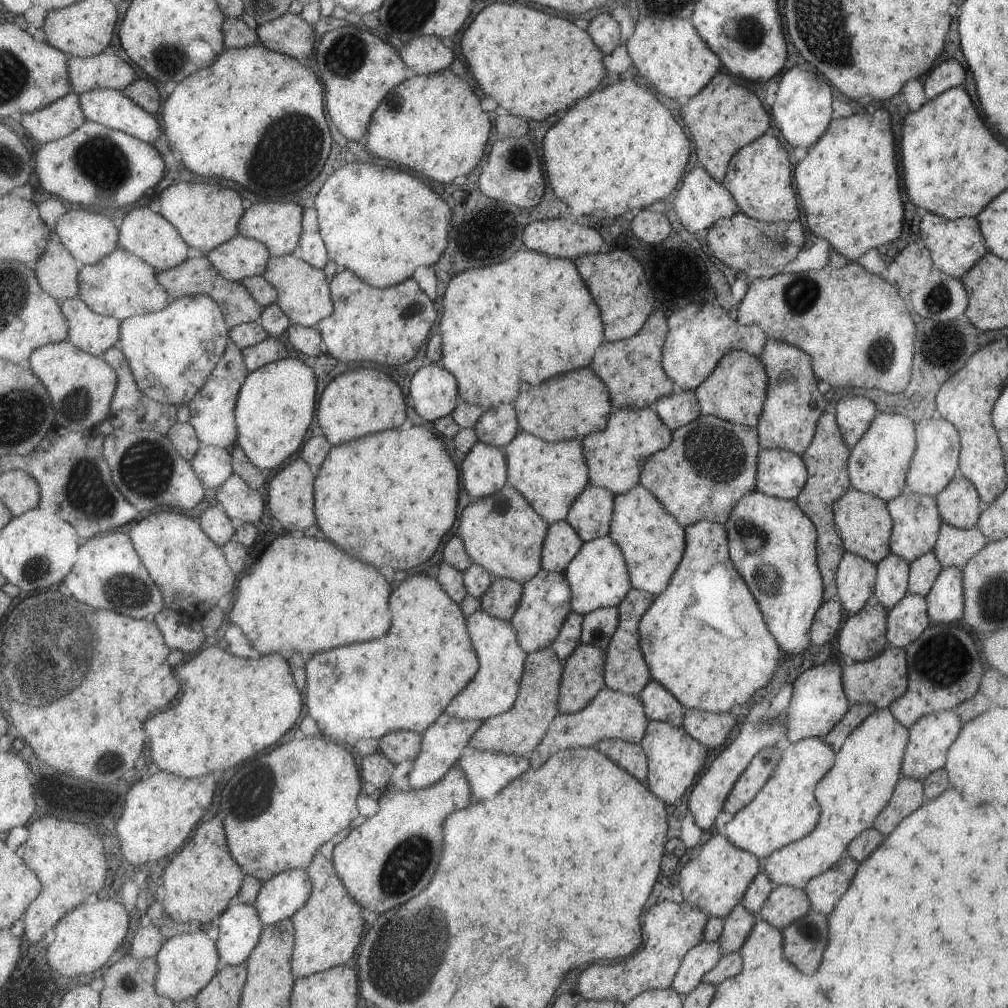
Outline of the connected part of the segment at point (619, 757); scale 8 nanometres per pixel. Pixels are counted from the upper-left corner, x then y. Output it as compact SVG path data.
M603 739L595 748L605 756L611 756L615 764L627 768L644 786L648 784L648 758L640 743L628 743L621 739Z

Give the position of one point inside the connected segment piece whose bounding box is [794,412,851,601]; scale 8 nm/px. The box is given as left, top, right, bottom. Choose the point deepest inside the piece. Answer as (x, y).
(826, 457)

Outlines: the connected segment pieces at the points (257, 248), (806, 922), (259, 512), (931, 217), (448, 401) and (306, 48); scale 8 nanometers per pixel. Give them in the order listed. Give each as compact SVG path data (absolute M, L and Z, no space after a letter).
M241 234L205 255L218 268L223 278L240 283L243 279L263 275L272 258L266 244Z
M809 910L794 920L782 932L782 955L803 974L813 974L819 968L821 952L828 939L827 916Z
M234 473L217 489L217 500L232 518L248 523L258 523L267 510L263 491L254 489L239 474Z
M918 208L917 214L921 217L918 225L919 242L929 251L933 268L960 279L987 252L975 217L947 220L923 208Z
M425 365L413 377L410 395L415 411L424 420L435 422L458 407L460 388L457 377L442 365Z
M288 12L281 18L257 28L261 42L267 48L305 62L315 50L315 30L300 15Z

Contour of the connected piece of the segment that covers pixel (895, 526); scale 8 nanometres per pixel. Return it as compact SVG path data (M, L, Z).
M905 491L895 498L886 500L886 507L892 520L891 553L910 563L922 554L932 552L942 523L936 497Z

